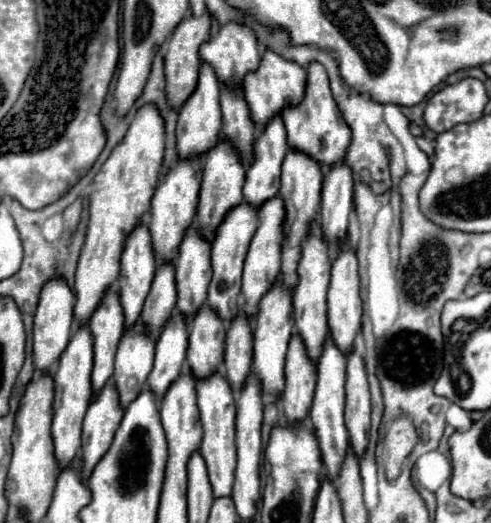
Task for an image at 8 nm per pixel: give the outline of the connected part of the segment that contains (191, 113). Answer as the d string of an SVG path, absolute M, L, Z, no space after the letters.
M203 63L199 71L199 83L193 95L183 103L177 121L177 155L179 159L195 159L211 151L221 139L221 109L219 109L219 81L215 71Z

